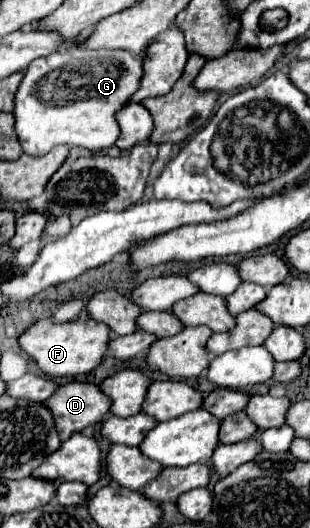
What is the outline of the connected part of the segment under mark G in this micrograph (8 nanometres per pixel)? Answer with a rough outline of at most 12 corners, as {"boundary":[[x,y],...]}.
{"boundary":[[128,50],[38,58],[16,94],[26,154],[106,150],[140,88]]}

